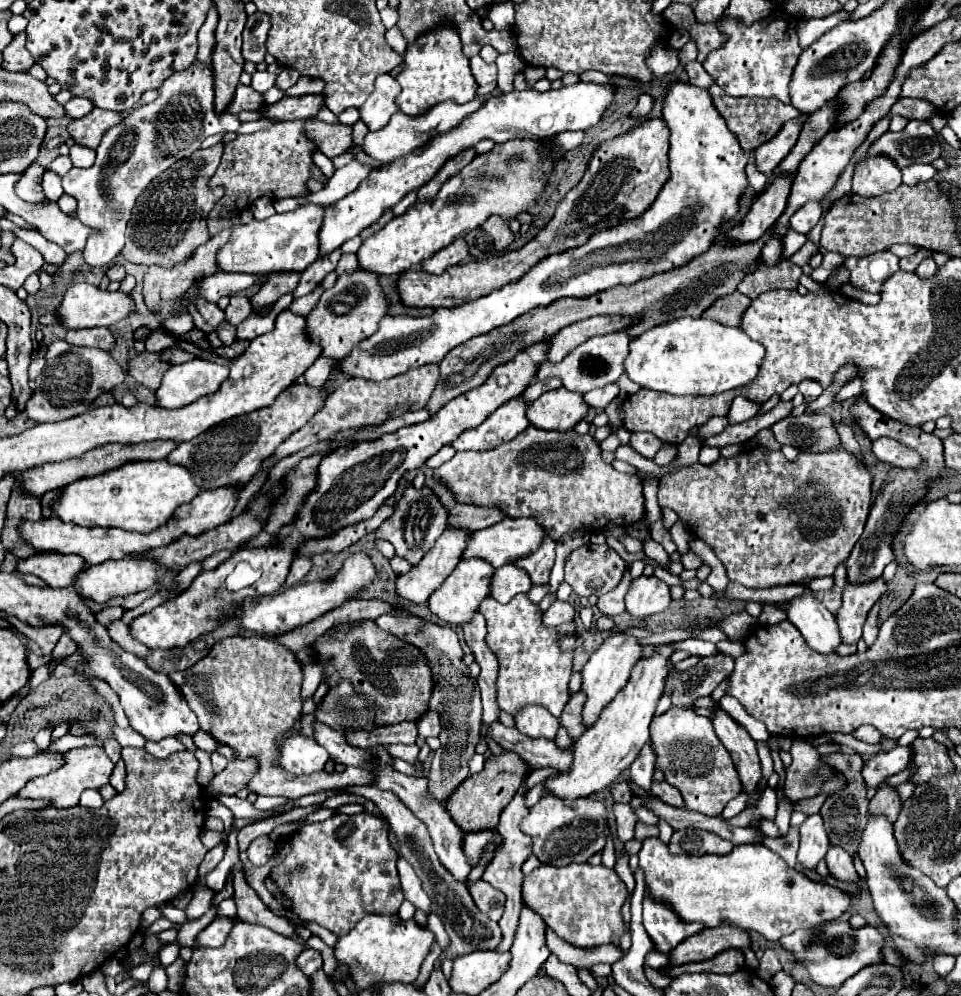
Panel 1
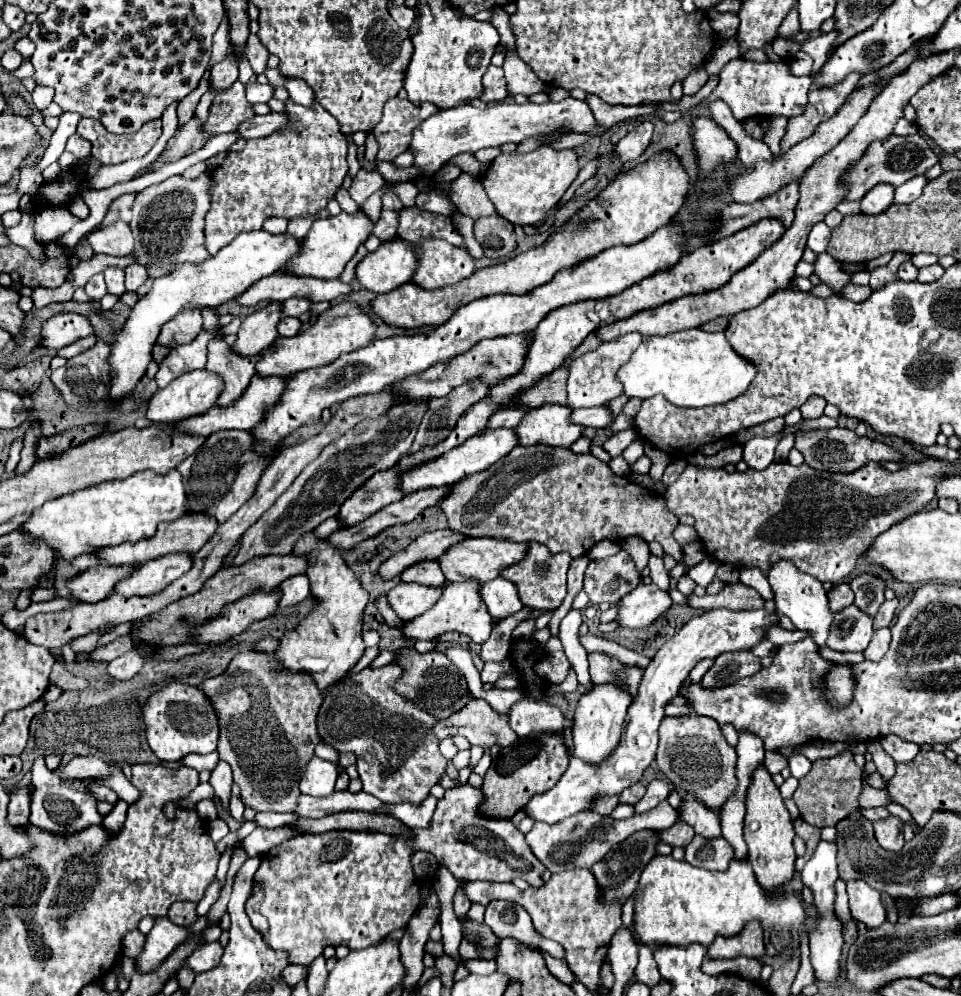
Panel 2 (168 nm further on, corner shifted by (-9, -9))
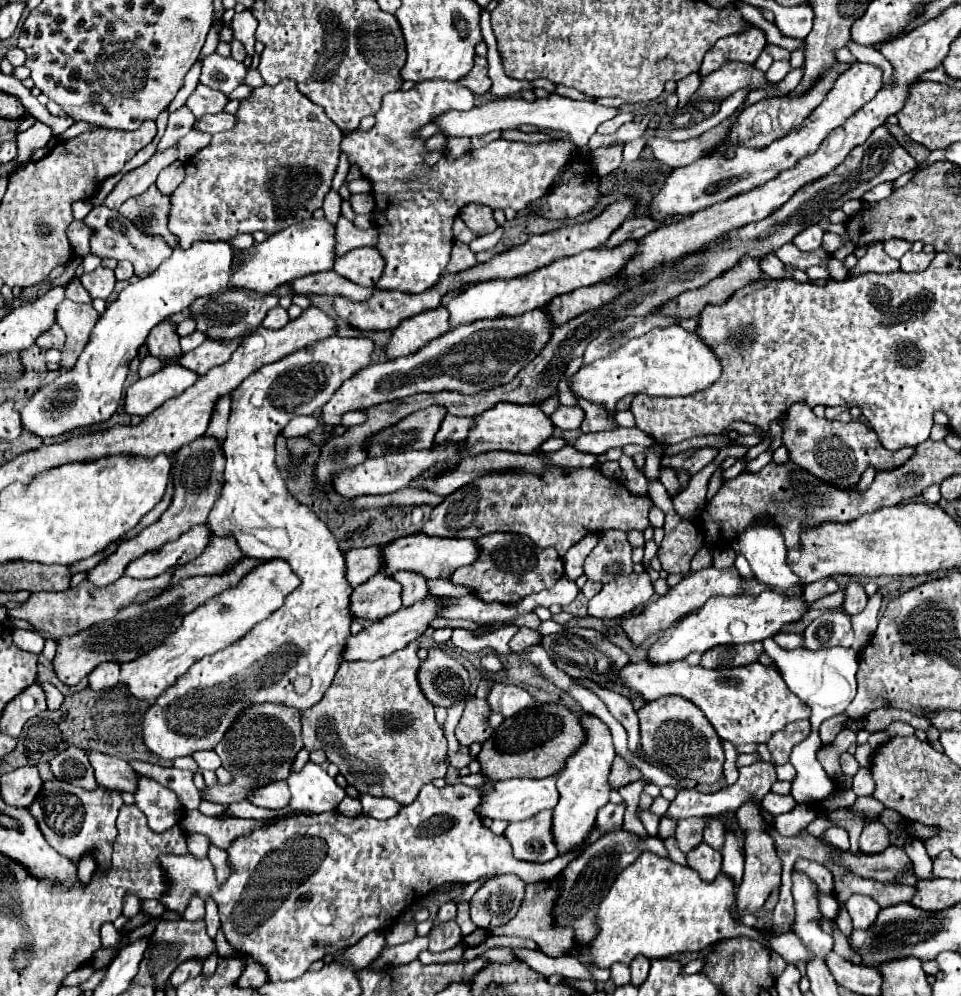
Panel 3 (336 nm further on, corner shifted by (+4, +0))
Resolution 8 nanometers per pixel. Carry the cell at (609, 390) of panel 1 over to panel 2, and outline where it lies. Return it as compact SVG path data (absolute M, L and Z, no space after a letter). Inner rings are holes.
M602 404L596 408L584 408L584 410L574 410L570 416L570 422L582 424L582 426L592 426L592 428L606 428L612 420L612 408Z

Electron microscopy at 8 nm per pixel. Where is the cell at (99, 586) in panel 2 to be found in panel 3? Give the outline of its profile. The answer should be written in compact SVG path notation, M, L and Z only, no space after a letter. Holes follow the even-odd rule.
M199 437L193 443L187 443L179 451L179 457L175 463L175 495L173 495L169 509L159 517L159 521L145 527L137 537L127 539L111 557L107 557L95 569L91 569L89 581L95 583L97 587L115 583L123 575L125 567L139 555L143 555L147 551L155 551L161 545L165 545L167 541L175 541L179 535L183 535L183 531L189 531L189 527L193 527L193 525L207 523L209 511L213 509L213 505L219 499L219 493L223 489L223 469L225 469L223 463L225 463L225 455L215 439Z

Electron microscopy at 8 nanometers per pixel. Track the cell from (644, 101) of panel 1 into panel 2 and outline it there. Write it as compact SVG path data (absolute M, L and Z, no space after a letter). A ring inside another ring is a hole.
M644 120L640 122L632 132L628 132L618 144L616 144L616 156L620 162L630 162L630 160L636 160L644 150L646 146L650 144L652 140L652 130L654 130L654 124L650 120Z

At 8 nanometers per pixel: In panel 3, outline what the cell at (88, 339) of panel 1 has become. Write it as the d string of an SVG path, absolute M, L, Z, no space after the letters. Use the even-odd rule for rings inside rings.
M59 325L49 327L43 335L39 335L35 345L39 345L41 349L59 349L61 351L65 347L65 331Z

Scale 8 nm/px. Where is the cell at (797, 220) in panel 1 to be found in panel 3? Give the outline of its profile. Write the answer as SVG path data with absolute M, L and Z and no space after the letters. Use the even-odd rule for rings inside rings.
M811 225L805 231L801 231L793 243L797 249L801 251L815 251L821 247L821 239L823 239L823 229L819 225Z

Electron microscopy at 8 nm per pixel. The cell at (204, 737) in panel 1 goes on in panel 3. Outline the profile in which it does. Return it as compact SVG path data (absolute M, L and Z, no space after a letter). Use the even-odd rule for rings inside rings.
M207 901L205 905L207 915L205 915L205 925L207 925L207 935L211 939L215 939L217 931L219 931L219 915L217 915L217 905L213 901Z

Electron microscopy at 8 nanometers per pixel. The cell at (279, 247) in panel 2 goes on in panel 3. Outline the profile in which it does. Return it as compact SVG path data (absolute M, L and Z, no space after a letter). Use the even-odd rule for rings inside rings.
M199 241L189 249L177 247L157 271L125 287L117 301L113 301L99 317L75 367L61 373L55 381L43 385L25 403L25 407L19 409L23 429L41 439L51 439L75 429L109 421L121 403L129 363L133 357L137 357L137 351L145 343L149 331L169 315L187 309L195 299L225 291L227 279L231 277L235 251L237 249L227 241Z

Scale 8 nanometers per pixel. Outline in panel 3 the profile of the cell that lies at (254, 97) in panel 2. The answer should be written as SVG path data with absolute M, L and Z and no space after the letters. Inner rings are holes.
M211 53L209 57L203 59L203 71L201 71L199 83L227 95L237 85L241 85L245 73L247 73L247 67L243 63L237 63L233 57Z

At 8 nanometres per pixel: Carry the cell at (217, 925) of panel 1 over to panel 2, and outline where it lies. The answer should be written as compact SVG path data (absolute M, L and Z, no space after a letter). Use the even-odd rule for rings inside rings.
M206 942L188 958L188 966L196 974L198 972L206 972L206 970L214 968L216 964L220 964L222 952L224 952L224 946L220 942Z

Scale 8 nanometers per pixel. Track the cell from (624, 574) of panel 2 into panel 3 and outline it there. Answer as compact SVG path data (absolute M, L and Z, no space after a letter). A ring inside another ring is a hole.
M605 531L585 561L587 579L607 583L633 573L631 551L625 531Z

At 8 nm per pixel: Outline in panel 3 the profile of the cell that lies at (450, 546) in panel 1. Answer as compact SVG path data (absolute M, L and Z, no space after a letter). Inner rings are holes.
M373 575L365 583L353 589L349 599L349 611L361 619L383 619L401 609L401 585L387 575Z

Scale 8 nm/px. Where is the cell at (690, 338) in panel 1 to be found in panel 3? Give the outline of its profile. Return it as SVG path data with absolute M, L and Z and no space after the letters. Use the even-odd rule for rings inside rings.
M673 325L667 329L651 329L643 337L635 337L627 345L611 351L607 357L593 361L589 365L581 365L579 371L571 377L571 391L579 399L605 407L607 413L611 415L609 419L613 421L615 405L625 395L631 395L631 393L651 393L651 395L665 395L665 397L691 395L695 391L703 391L703 389L711 387L711 383L715 383L719 379L719 375L721 375L721 365L719 365L719 359L715 357L715 353L695 333L685 331L679 325Z

